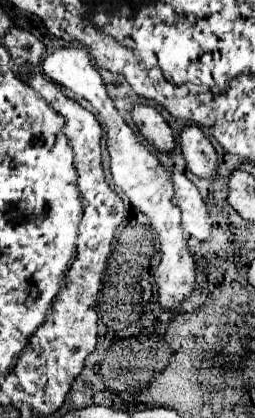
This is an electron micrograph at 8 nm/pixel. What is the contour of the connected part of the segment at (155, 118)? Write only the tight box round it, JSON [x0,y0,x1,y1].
[131,104,175,154]

